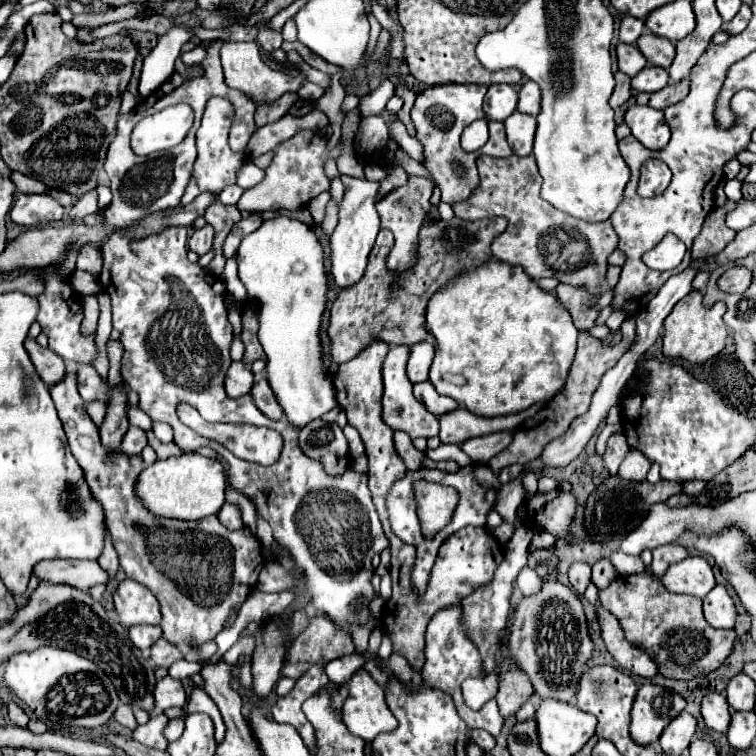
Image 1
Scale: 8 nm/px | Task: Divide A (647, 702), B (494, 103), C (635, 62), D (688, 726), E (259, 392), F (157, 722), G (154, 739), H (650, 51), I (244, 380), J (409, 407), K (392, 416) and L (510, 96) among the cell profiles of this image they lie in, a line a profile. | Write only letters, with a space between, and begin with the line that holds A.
A
B L
C
D
E
F G
H
I
J K

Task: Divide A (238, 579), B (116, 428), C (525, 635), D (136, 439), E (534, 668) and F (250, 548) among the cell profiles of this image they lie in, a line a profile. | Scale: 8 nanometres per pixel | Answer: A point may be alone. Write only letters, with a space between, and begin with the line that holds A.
A F
B
C E
D

